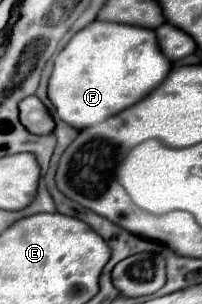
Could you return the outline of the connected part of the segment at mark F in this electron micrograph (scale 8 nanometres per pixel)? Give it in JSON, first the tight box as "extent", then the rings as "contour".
{"extent":[47,21,171,129],"contour":[[[93,21],[75,33],[65,49],[55,57],[47,97],[61,121],[75,129],[85,129],[141,101],[157,85],[161,85],[169,67],[171,63],[157,49],[153,29]]]}

